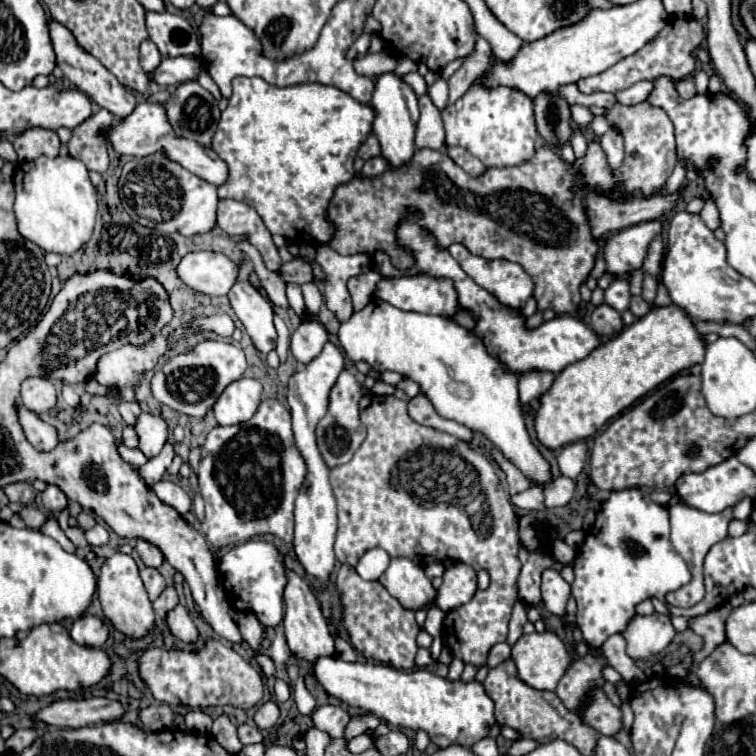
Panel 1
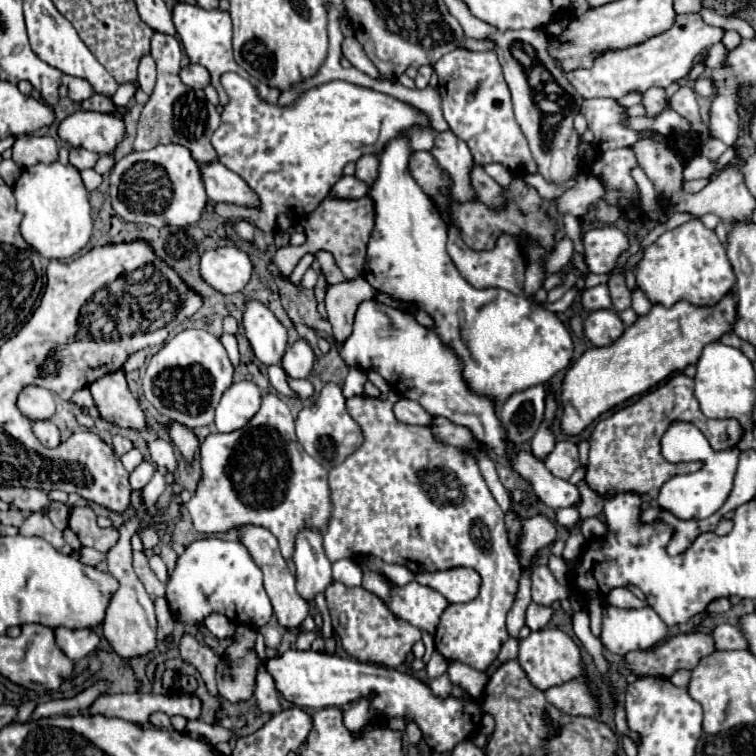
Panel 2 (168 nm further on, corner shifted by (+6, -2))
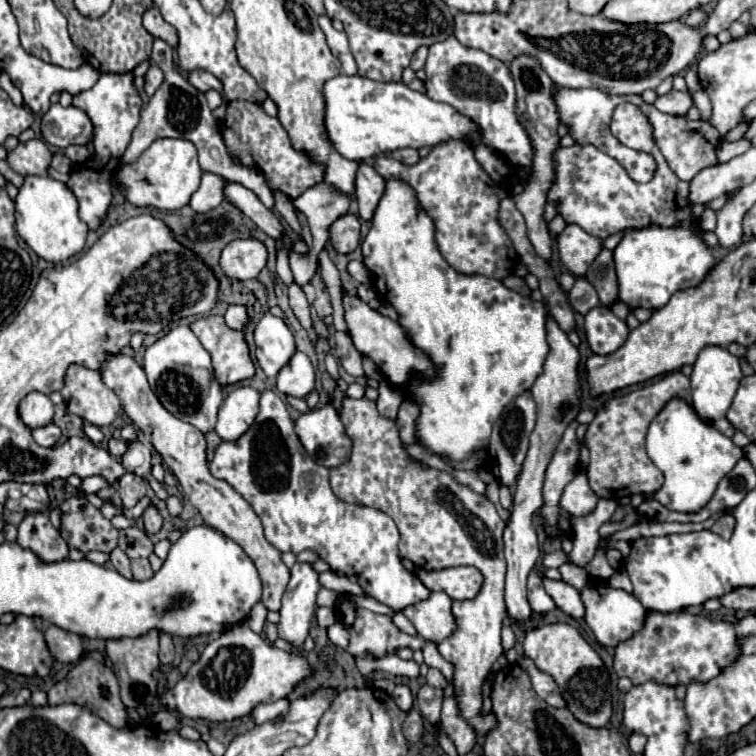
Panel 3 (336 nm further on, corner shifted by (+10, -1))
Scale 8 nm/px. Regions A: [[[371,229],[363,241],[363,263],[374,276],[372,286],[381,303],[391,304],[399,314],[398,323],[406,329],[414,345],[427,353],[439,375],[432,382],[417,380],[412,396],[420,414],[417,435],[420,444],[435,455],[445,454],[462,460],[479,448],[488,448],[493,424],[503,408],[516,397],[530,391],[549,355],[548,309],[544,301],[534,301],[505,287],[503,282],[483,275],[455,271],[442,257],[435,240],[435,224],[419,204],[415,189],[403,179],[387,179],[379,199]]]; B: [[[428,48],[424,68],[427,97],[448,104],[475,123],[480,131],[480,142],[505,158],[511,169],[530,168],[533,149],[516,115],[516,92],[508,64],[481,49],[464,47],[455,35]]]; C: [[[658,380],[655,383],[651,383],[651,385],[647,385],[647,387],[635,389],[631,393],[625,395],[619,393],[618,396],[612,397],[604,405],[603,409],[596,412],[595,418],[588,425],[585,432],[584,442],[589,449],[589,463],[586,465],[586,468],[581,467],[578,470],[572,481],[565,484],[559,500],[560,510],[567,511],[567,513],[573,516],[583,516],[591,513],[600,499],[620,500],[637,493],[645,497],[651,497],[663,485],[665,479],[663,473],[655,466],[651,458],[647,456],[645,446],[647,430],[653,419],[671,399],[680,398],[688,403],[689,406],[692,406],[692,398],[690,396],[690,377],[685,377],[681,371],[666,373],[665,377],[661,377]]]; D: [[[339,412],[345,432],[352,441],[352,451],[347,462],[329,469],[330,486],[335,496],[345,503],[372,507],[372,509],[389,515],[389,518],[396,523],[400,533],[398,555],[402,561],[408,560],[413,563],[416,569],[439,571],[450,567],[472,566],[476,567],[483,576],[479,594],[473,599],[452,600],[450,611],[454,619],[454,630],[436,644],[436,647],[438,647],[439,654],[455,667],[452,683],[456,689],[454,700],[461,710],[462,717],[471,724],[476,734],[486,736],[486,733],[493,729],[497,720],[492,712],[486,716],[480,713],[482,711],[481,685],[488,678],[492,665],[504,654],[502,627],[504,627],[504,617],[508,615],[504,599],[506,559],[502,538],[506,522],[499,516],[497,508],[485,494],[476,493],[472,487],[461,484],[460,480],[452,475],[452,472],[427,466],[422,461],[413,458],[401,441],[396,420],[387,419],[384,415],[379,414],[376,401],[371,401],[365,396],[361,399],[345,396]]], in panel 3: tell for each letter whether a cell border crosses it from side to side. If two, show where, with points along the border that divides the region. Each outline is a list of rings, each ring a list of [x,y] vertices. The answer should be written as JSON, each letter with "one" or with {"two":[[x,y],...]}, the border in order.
{"A":"one","B":"one","C":{"two":[[585,468],[588,486],[600,498]]},"D":"one"}

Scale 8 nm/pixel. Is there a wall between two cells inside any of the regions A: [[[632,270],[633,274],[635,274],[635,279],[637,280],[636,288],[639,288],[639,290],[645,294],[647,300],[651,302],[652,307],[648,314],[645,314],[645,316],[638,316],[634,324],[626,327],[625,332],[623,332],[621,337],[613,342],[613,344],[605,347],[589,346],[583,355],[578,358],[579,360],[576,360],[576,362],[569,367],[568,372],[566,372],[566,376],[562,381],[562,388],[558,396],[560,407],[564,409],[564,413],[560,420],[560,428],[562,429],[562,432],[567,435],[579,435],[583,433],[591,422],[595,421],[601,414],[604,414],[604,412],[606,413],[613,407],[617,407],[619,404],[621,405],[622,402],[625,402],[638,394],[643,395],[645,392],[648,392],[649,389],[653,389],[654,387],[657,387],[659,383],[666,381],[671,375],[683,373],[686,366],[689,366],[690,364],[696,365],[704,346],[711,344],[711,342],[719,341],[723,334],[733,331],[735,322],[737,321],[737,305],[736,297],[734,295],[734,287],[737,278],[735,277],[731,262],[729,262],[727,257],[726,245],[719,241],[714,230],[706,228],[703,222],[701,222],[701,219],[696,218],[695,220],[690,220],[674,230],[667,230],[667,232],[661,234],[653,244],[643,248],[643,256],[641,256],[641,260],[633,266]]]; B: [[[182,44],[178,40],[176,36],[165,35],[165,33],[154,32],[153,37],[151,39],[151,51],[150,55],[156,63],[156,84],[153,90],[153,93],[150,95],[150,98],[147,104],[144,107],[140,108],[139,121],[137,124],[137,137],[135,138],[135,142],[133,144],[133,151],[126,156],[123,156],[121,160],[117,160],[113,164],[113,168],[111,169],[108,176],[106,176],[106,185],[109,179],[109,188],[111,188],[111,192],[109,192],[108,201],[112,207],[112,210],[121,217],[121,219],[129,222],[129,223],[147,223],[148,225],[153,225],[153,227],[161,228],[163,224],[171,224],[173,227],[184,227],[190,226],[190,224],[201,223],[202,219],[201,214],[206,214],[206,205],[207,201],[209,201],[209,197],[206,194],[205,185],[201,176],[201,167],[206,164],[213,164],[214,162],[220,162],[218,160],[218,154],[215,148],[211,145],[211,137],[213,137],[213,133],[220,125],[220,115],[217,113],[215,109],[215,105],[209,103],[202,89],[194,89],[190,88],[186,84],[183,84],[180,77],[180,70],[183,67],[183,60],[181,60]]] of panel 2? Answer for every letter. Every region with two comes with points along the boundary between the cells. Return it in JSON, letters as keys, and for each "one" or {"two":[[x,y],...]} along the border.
{"A":{"two":[[733,291],[713,305],[697,305],[685,299],[679,299],[670,306],[652,305]]},"B":{"two":[[133,151],[146,150],[160,143],[180,143],[190,151],[190,154],[200,167]]}}

